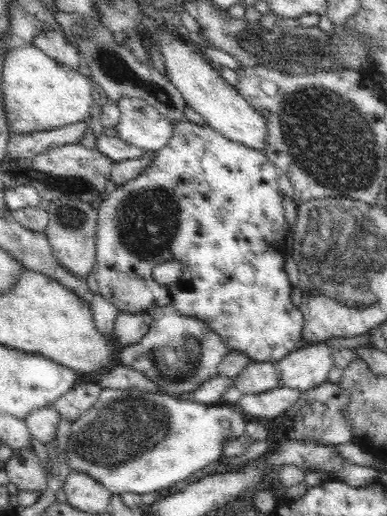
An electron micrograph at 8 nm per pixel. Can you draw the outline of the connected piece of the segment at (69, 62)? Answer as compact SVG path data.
M48 28L48 32L44 30L44 34L38 34L32 40L32 44L60 65L72 70L79 70L81 57L78 49L67 40L63 32Z

